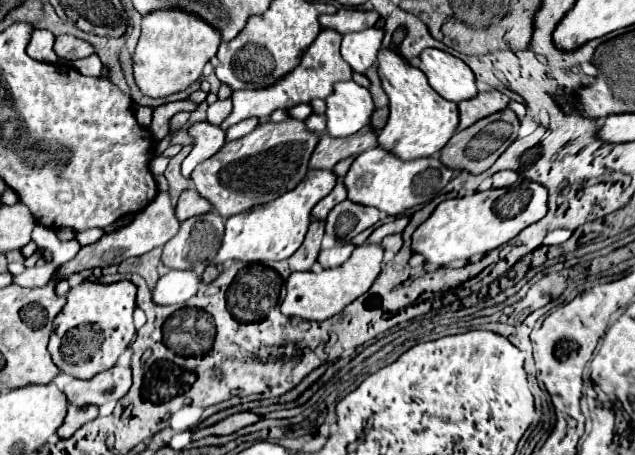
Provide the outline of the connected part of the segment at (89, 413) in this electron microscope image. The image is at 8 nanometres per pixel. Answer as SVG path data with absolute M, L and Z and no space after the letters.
M74 404L68 406L68 414L64 424L60 426L58 434L60 438L70 438L78 428L82 428L86 422L94 420L98 416L98 406L86 406L86 408L78 408Z

